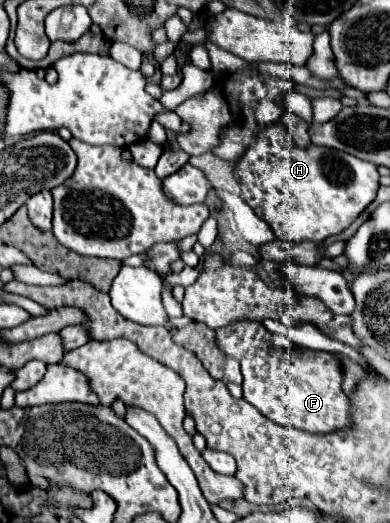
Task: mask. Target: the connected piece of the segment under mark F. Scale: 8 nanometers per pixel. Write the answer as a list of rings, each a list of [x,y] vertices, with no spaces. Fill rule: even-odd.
[[[236,320],[214,332],[216,346],[242,368],[244,400],[256,406],[266,418],[312,434],[352,428],[350,400],[340,388],[344,380],[344,364],[338,356],[296,348],[286,336],[268,332],[256,320]]]

